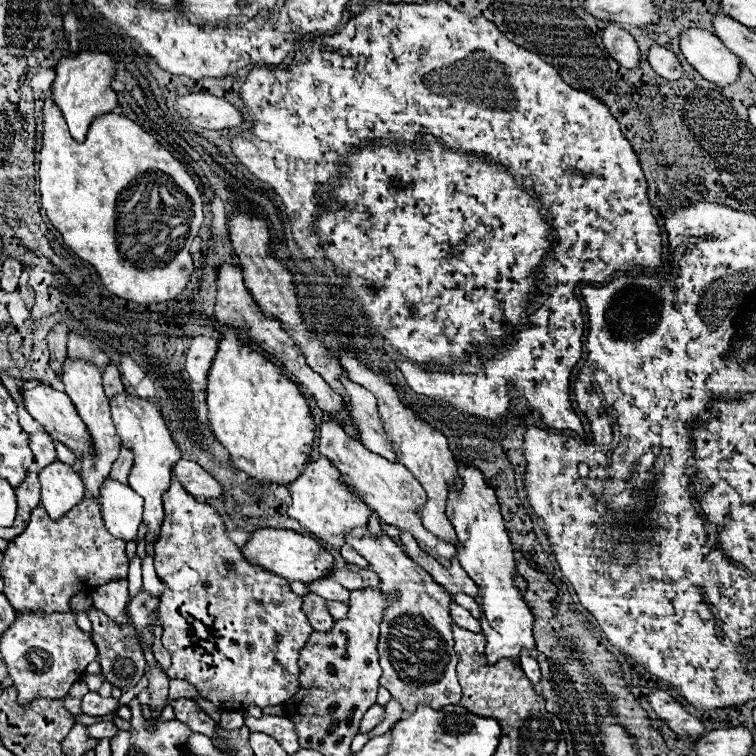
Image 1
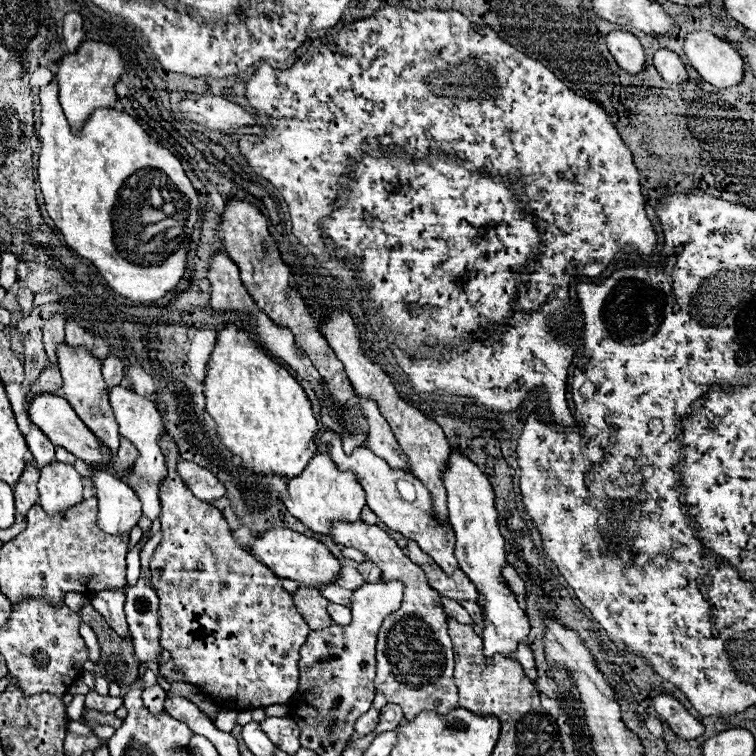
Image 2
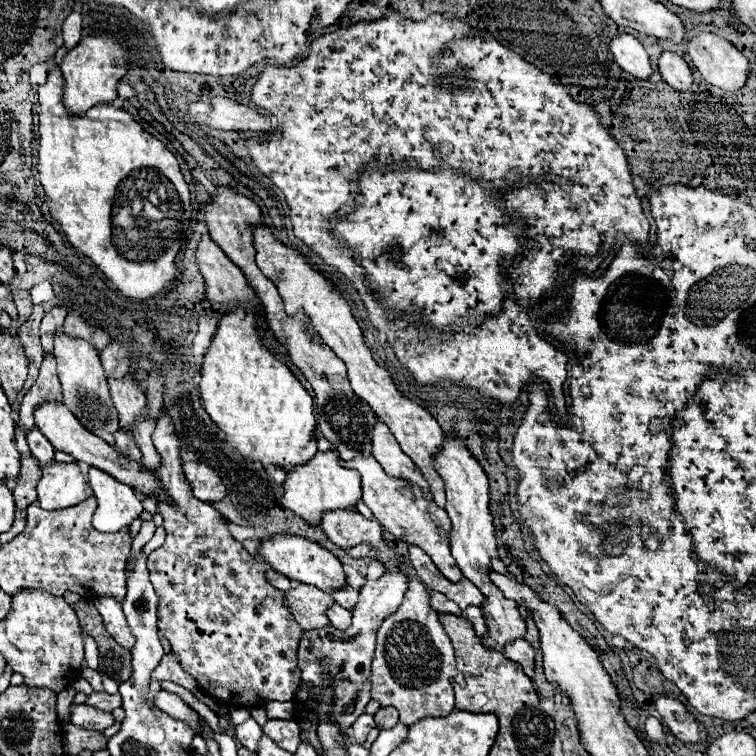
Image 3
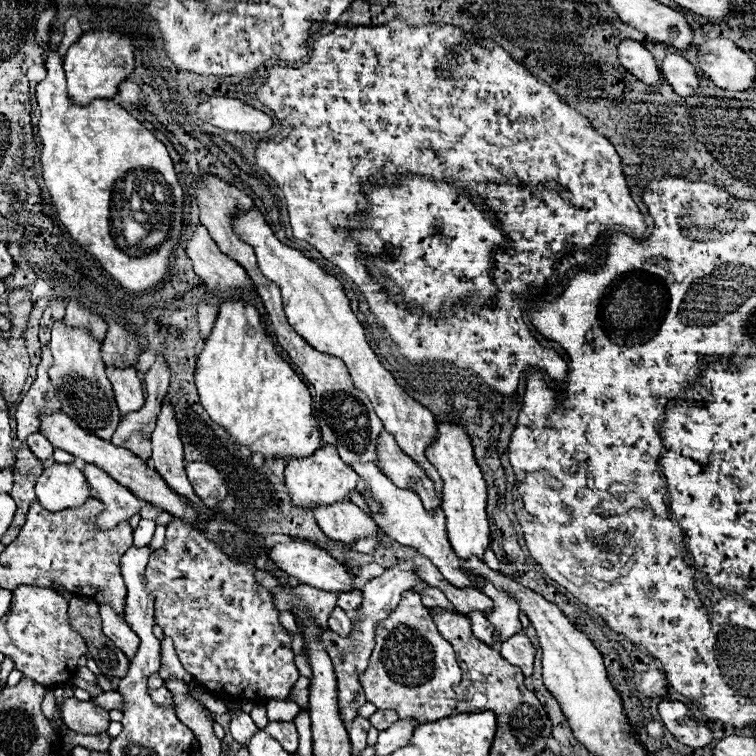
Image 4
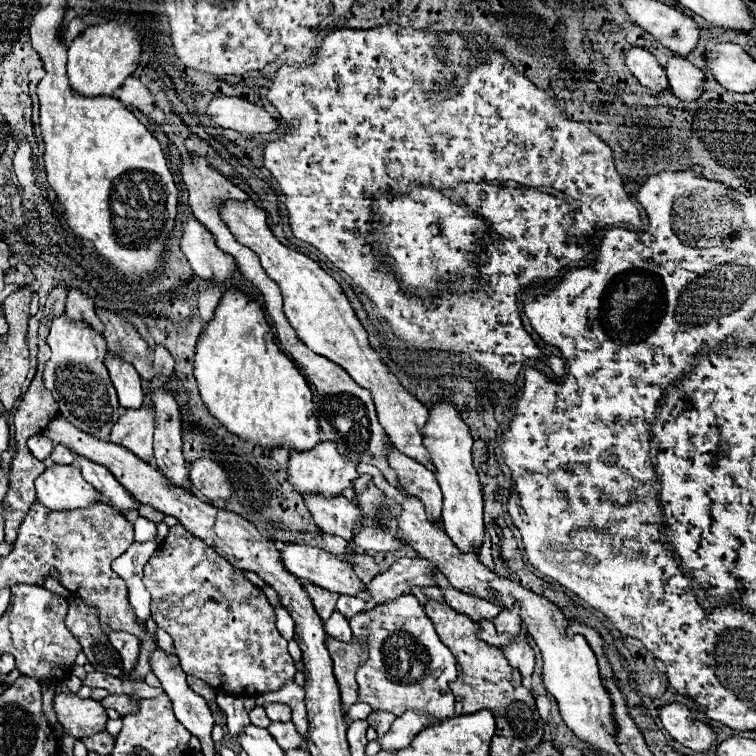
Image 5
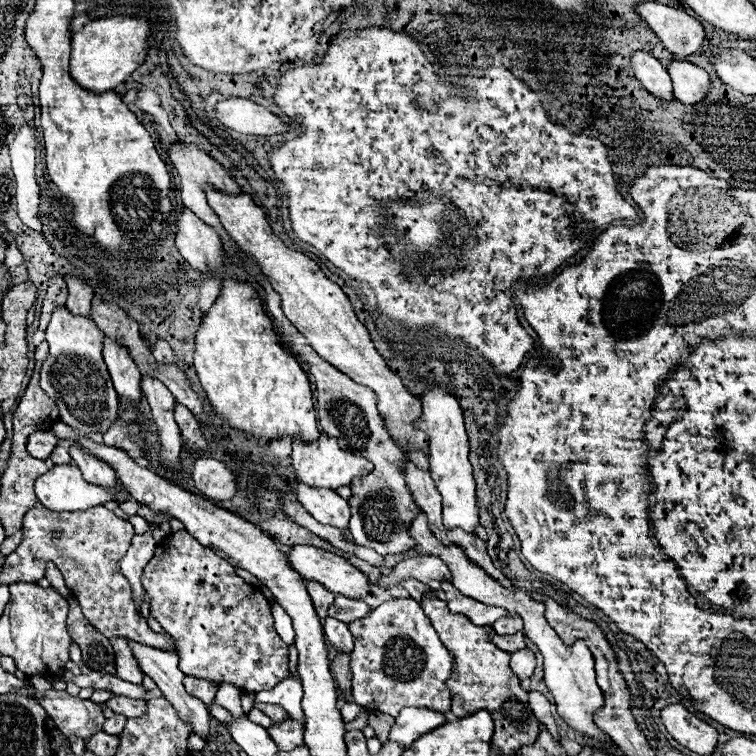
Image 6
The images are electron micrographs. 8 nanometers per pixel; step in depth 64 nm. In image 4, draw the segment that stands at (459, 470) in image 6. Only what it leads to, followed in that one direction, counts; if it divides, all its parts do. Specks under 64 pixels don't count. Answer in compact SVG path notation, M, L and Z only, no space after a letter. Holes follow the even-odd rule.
M438 422L438 432L440 434L436 442L426 450L426 458L444 480L442 510L448 518L450 544L460 562L466 562L470 556L478 556L480 560L484 560L484 552L490 546L490 524L486 516L486 480L480 466L476 464L466 432L450 422Z

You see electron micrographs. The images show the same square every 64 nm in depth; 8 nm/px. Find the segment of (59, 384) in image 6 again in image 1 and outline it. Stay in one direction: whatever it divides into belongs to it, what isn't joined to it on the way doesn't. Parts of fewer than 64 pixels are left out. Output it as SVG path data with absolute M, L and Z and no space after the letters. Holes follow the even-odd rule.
M68 358L66 366L64 366L62 382L66 386L66 394L70 396L72 404L76 406L76 410L78 410L80 418L84 420L84 424L90 432L90 438L92 438L92 452L90 454L78 454L76 458L82 464L80 466L80 476L82 476L84 488L86 488L88 496L98 502L100 488L102 488L106 476L110 474L110 466L118 458L118 450L120 450L120 438L116 436L116 430L114 430L114 424L112 424L112 418L110 418L108 398L104 396L104 390L102 390L102 372L92 364L76 362L76 360Z

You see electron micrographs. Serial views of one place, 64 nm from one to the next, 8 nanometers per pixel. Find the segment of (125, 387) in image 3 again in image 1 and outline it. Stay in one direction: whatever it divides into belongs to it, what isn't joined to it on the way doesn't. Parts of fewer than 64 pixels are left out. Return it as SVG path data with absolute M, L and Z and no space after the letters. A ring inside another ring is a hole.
M118 394L112 402L112 420L116 424L116 432L120 436L120 444L134 454L134 466L130 470L128 484L134 492L138 492L144 498L144 524L146 524L146 552L154 556L154 544L158 538L158 530L164 520L164 506L162 496L170 486L170 472L176 460L180 460L180 450L174 444L170 430L166 428L162 414L158 408L142 398L130 396L130 394Z

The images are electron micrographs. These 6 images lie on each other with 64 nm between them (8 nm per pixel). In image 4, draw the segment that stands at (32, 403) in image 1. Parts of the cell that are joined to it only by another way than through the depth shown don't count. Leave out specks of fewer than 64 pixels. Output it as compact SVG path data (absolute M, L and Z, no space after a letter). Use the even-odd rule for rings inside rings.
M56 410L52 414L40 416L40 432L52 442L54 448L66 450L68 454L74 454L76 458L82 458L86 464L94 464L94 466L106 470L116 482L120 482L126 488L130 488L138 498L148 500L150 504L166 510L166 512L170 512L170 514L174 514L178 518L184 518L186 522L192 522L192 524L198 522L196 510L192 510L192 506L188 506L184 500L180 500L180 496L174 494L162 482L162 478L160 478L160 474L156 470L150 470L150 466L146 462L142 462L140 458L136 458L130 450L124 450L120 446L112 446L110 442L104 442L102 438L96 438L96 436L88 434L86 430L76 426L76 422L68 414L64 414L62 410Z

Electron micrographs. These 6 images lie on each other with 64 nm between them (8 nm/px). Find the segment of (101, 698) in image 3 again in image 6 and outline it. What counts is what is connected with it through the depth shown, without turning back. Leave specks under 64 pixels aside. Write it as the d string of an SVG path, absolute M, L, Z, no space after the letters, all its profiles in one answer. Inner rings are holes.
M112 696L108 702L104 702L104 706L112 708L116 714L122 714L126 718L136 718L144 714L144 700L134 700L128 696Z

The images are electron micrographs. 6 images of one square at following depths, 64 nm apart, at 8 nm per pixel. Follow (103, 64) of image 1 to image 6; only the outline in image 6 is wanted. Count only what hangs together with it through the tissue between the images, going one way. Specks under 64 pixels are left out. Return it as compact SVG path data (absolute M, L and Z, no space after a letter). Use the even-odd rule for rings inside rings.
M112 16L88 22L80 32L72 36L72 54L70 54L70 76L74 82L94 94L114 90L118 84L124 84L126 78L146 60L146 40L150 24L146 18L136 16Z

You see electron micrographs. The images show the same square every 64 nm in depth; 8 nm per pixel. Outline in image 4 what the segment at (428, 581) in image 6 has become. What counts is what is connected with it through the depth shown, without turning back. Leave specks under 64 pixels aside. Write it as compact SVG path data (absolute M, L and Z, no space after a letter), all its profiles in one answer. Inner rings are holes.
M396 564L392 568L386 568L382 576L366 582L366 586L362 588L364 600L360 604L360 608L356 610L356 618L352 620L352 630L348 636L338 636L332 630L322 630L318 634L318 640L324 644L324 650L328 652L328 656L334 662L334 674L338 678L338 704L340 704L340 718L344 724L350 724L356 716L358 716L358 708L362 704L366 704L366 696L364 696L364 688L360 684L360 676L366 672L368 668L368 660L370 654L374 650L374 626L388 618L390 612L398 606L402 594L410 588L416 588L420 582L416 570L406 570L404 566Z

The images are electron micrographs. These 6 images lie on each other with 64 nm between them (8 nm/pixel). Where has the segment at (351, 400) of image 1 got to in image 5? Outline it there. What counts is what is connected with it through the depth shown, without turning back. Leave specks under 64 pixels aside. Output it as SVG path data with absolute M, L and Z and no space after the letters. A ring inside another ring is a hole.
M388 442L388 446L390 446L390 450L388 450L386 458L388 458L390 468L398 476L398 484L404 488L404 492L416 494L416 498L422 500L428 518L438 520L440 510L442 510L442 492L440 492L440 486L438 486L434 474L430 470L426 470L424 466L420 466L416 460L412 460L406 454L402 454L400 450L396 450L396 446L392 442Z

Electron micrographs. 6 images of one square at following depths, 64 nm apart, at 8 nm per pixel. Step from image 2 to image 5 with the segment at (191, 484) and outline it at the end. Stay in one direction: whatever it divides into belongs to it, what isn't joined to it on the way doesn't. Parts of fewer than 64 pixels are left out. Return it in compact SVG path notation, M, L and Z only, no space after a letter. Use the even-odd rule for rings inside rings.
M200 458L190 464L190 482L198 496L208 502L226 500L232 494L232 484L228 482L226 472L210 458Z

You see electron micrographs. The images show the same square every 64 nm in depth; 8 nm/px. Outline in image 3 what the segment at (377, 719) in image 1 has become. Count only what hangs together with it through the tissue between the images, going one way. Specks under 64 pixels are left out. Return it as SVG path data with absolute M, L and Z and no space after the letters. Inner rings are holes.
M362 714L354 724L352 724L352 734L354 734L354 740L358 744L362 744L368 736L368 732L374 728L374 714Z

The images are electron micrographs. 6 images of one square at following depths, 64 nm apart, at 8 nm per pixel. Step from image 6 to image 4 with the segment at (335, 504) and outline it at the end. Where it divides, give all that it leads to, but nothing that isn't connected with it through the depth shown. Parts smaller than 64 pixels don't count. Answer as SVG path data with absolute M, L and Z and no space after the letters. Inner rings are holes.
M336 502L336 506L320 506L316 510L316 522L322 532L344 546L354 544L360 538L376 536L378 526L376 522L366 516L356 504L352 502Z

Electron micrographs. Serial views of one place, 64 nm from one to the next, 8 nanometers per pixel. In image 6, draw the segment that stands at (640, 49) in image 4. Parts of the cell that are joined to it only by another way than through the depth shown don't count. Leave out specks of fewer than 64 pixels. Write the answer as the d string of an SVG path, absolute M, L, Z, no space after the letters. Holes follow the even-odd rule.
M634 52L630 58L630 66L640 80L640 84L662 100L672 100L672 82L666 68L648 52Z

